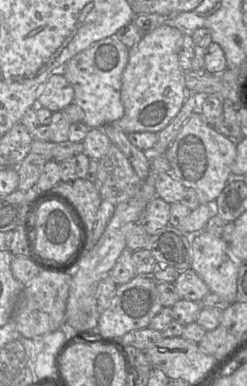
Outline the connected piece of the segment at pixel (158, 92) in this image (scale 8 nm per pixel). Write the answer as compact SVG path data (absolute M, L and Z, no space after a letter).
M163 24L153 32L143 36L141 41L130 49L128 64L122 76L121 100L123 102L124 116L111 124L115 124L124 132L154 132L162 131L180 112L186 98L184 71L179 63L185 31L181 27Z

